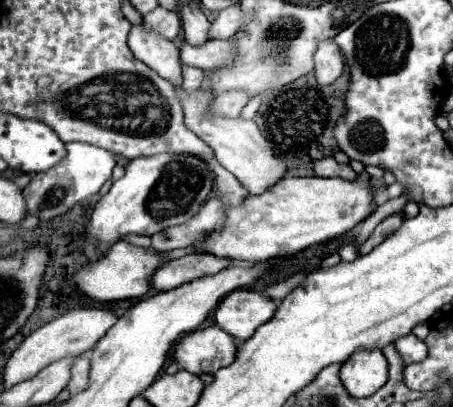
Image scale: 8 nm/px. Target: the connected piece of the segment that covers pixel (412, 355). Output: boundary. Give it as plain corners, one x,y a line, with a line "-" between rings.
410,333
408,337
400,337
400,341
396,341
396,349
402,355
404,363
416,363
416,361
424,361
424,357
428,357
426,343
420,341
414,333

